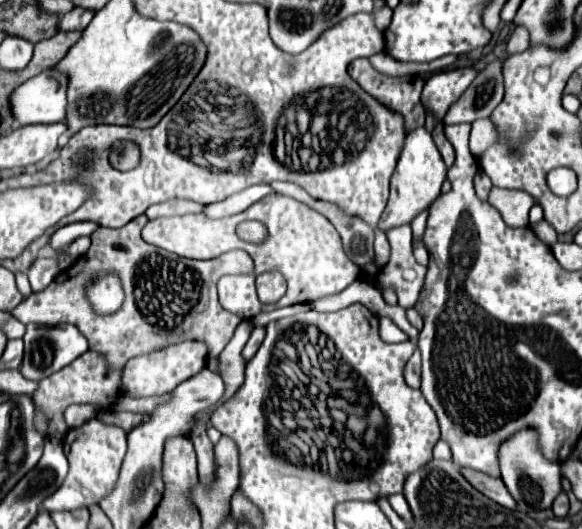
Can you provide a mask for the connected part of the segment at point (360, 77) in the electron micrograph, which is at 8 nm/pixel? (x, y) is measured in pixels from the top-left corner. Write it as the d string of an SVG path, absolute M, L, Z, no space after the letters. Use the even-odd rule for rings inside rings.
M366 58L354 60L348 66L348 74L382 106L400 114L404 118L404 130L412 132L424 126L424 108L420 104L420 92L424 78L404 76L404 78L384 78L376 74Z

